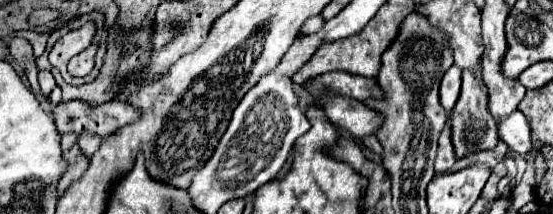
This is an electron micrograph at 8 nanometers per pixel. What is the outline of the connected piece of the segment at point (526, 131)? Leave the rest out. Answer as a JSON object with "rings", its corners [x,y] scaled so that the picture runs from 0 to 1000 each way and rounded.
{"rings":[[[933,514],[911,570],[904,570],[901,617],[904,617],[904,645],[919,673],[919,692],[926,692],[937,720],[951,720],[966,682],[962,673],[962,589],[940,514]]]}

